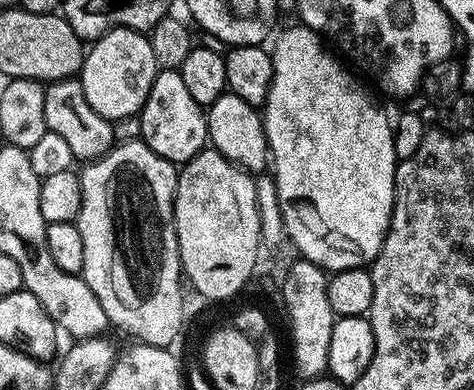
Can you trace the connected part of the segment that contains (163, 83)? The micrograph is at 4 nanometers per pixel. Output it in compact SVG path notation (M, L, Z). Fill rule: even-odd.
M157 70L156 80L150 89L150 97L146 97L146 105L140 110L138 122L140 122L139 138L142 142L158 157L177 165L189 163L199 151L205 150L208 143L208 117L205 108L200 107L198 101L194 101L194 97L190 97L179 70Z

